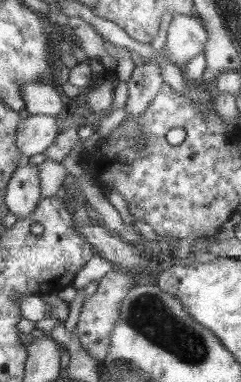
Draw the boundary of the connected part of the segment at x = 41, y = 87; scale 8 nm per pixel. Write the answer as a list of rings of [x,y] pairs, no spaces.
[[[35,82],[35,84],[23,86],[21,95],[25,95],[26,111],[30,115],[59,117],[68,111],[63,105],[61,94],[55,90],[51,82]]]

